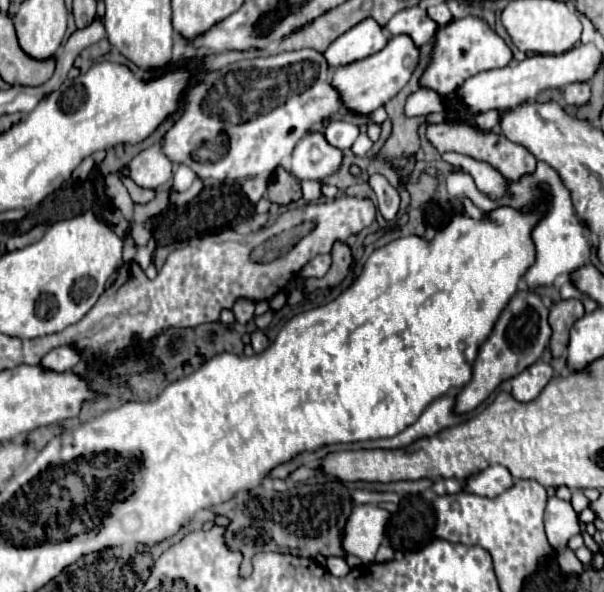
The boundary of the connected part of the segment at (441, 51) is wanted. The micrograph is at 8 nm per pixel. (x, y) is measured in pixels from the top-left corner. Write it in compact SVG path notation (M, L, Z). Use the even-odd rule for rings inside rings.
M464 17L460 21L448 23L444 29L438 31L436 47L432 55L432 65L422 75L422 87L438 91L448 109L458 107L458 101L454 97L454 89L466 81L468 77L496 67L506 67L512 61L512 53L502 37L498 37L482 19L478 17Z

